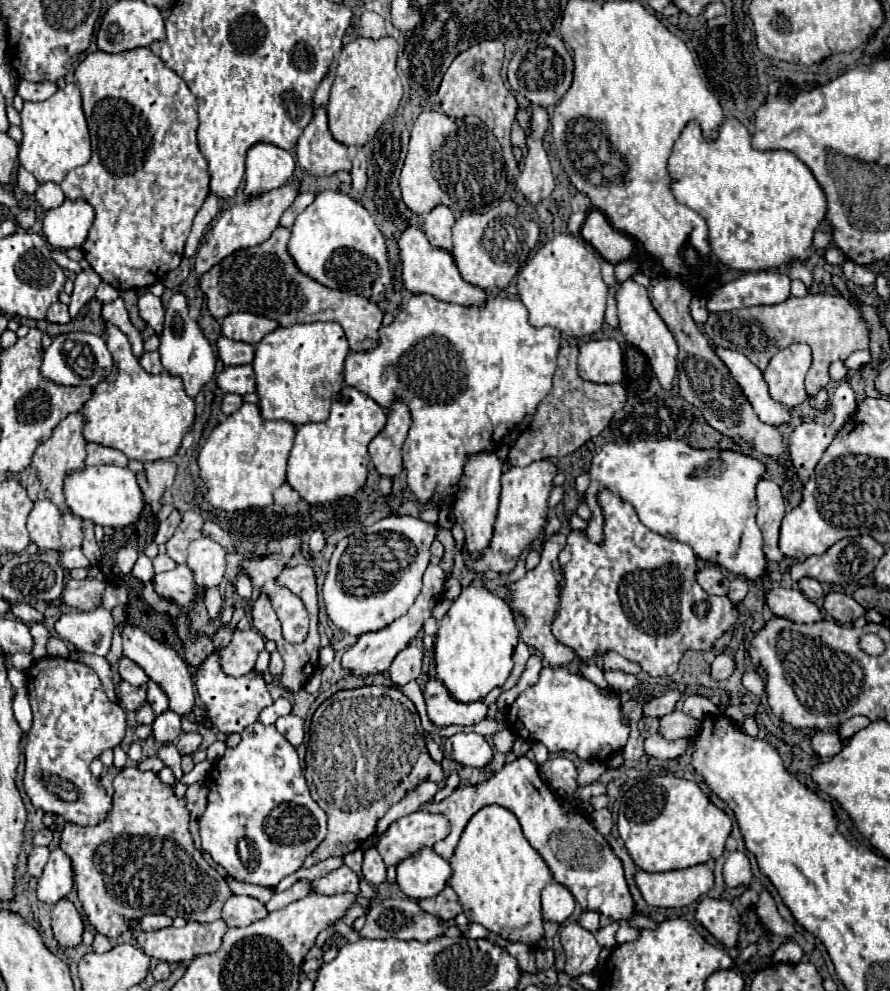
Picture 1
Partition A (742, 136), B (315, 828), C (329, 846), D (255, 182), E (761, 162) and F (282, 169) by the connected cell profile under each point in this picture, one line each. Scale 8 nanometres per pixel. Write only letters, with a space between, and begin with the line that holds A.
A E
B
C
D F

